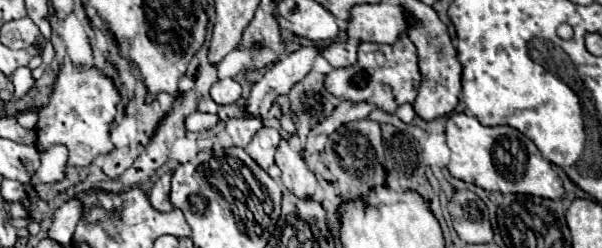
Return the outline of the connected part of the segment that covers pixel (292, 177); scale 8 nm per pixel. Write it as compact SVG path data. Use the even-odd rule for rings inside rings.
M281 138L277 152L275 152L275 164L281 168L281 180L283 186L293 192L297 198L315 196L317 190L317 178L311 172L311 168L305 164L303 154L293 150L287 138Z

